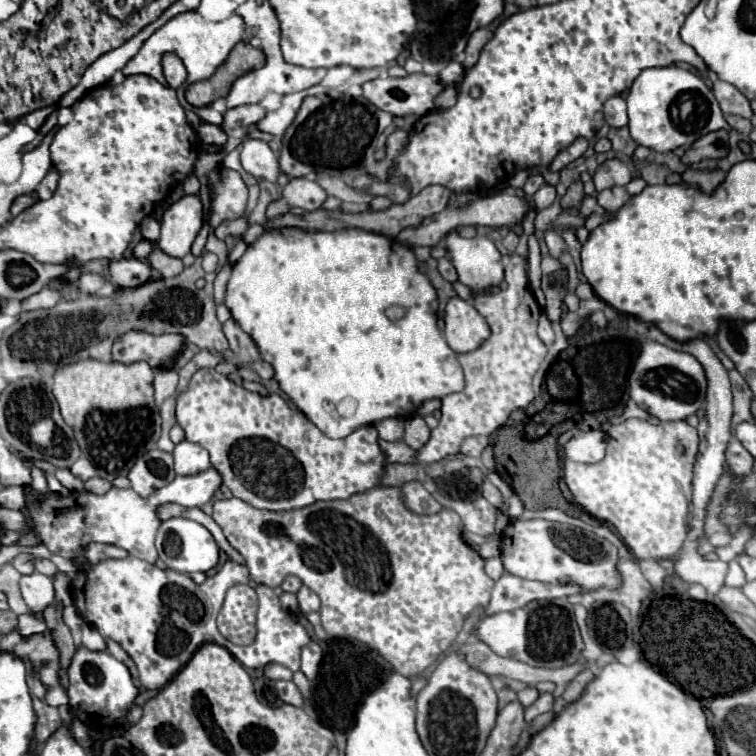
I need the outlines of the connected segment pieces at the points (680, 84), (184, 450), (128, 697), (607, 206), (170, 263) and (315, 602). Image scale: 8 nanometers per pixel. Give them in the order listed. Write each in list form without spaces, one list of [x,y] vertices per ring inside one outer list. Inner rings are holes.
[[[676,66],[644,70],[634,80],[626,102],[628,102],[628,118],[630,118],[628,122],[630,136],[638,144],[648,146],[656,152],[670,152],[680,146],[696,142],[708,132],[716,132],[722,128],[728,130],[728,124],[724,120],[724,114],[720,112],[720,106],[712,90],[694,72]]]
[[[180,442],[174,448],[174,470],[176,474],[198,474],[202,470],[210,468],[210,454],[206,452],[206,448],[202,448],[200,444],[194,442]]]
[[[80,646],[70,662],[68,678],[70,678],[68,698],[70,698],[72,712],[78,712],[80,708],[80,718],[94,716],[96,724],[114,724],[126,718],[126,714],[130,712],[138,696],[138,688],[132,682],[130,670],[108,652],[92,652]]]
[[[608,188],[608,190],[602,190],[600,194],[598,194],[598,204],[606,210],[606,212],[616,212],[618,208],[622,208],[622,204],[626,204],[626,200],[628,200],[630,196],[628,196],[628,192],[626,192],[626,188]]]
[[[156,248],[156,250],[148,256],[148,264],[150,264],[154,270],[162,272],[164,278],[172,278],[172,276],[180,274],[182,268],[184,268],[184,264],[182,264],[180,258],[172,258],[172,256],[168,256],[166,252],[162,252],[160,248]]]
[[[302,586],[300,590],[298,590],[298,604],[300,604],[300,610],[304,612],[304,614],[308,614],[308,612],[316,612],[316,610],[320,610],[320,600],[318,600],[318,596],[310,590],[310,588],[306,588],[306,586]]]

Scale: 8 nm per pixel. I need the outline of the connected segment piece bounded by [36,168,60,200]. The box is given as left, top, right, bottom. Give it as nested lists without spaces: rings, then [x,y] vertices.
[[[50,168],[50,172],[44,176],[44,180],[40,182],[40,186],[38,186],[38,190],[36,190],[36,196],[40,198],[40,200],[48,200],[52,194],[54,194],[54,190],[58,188],[58,170],[56,168]]]

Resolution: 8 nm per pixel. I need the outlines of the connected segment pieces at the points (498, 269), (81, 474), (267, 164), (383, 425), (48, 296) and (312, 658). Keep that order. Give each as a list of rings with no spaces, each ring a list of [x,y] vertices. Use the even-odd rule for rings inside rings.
[[[450,232],[444,244],[450,262],[458,272],[458,280],[468,288],[484,292],[504,280],[502,254],[490,238],[462,238],[458,232]]]
[[[78,458],[78,460],[72,464],[70,472],[72,472],[76,478],[80,478],[82,482],[86,482],[86,480],[90,480],[90,478],[94,478],[94,476],[96,476],[94,466],[92,466],[86,458]]]
[[[258,138],[244,140],[240,160],[242,160],[242,168],[248,174],[252,174],[256,178],[270,180],[270,182],[276,184],[276,178],[280,174],[278,158],[264,140],[258,140]]]
[[[386,418],[374,422],[374,428],[378,430],[380,438],[384,440],[400,440],[404,434],[404,420],[402,418]]]
[[[44,288],[40,290],[38,294],[26,298],[22,302],[22,310],[38,310],[38,308],[54,308],[54,304],[58,304],[60,300],[60,294],[56,290],[50,290],[50,288]]]
[[[310,640],[310,644],[306,644],[302,648],[302,672],[306,674],[306,678],[310,682],[316,680],[316,674],[318,674],[318,664],[320,664],[320,658],[322,658],[322,648],[316,640]]]

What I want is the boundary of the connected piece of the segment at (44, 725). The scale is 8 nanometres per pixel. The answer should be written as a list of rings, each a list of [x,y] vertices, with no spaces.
[[[34,698],[34,710],[36,710],[36,742],[46,744],[46,740],[62,726],[62,720],[58,716],[58,708],[46,704],[40,698]]]

